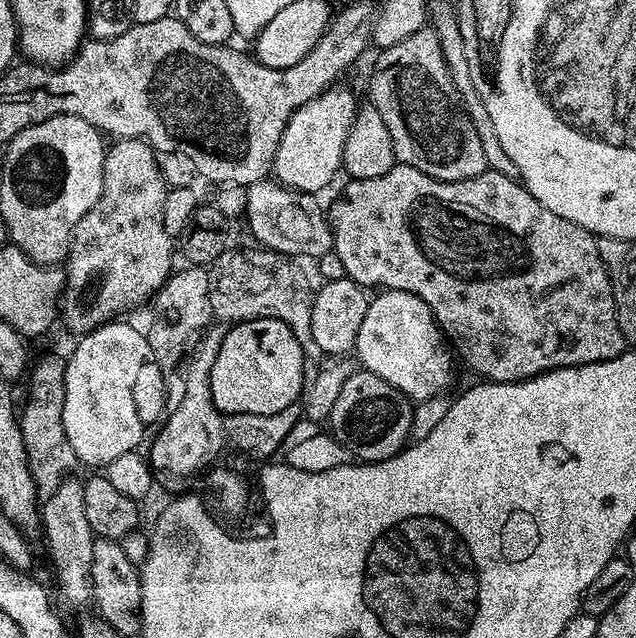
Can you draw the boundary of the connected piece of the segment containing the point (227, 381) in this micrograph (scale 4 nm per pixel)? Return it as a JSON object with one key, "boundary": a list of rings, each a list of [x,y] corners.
{"boundary":[[[255,319],[226,330],[209,374],[209,396],[222,416],[279,413],[302,398],[303,388],[303,351],[283,321]]]}

